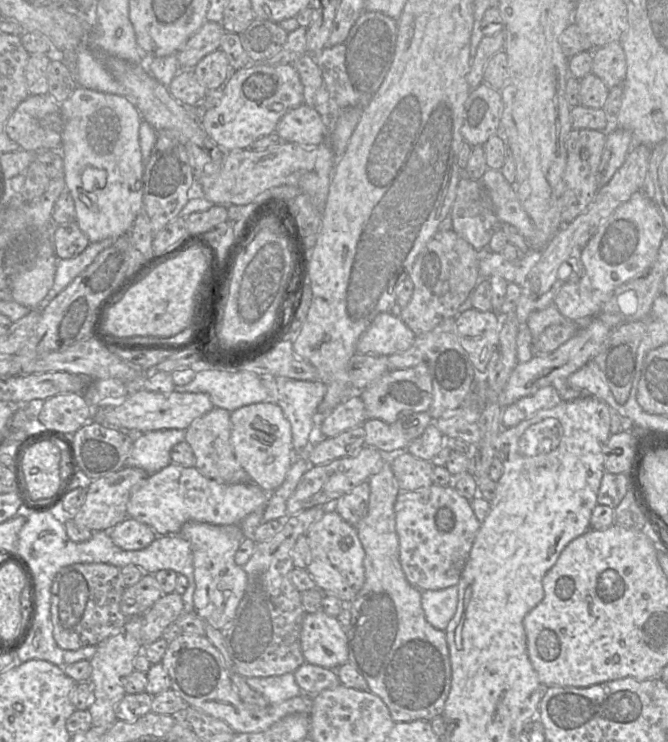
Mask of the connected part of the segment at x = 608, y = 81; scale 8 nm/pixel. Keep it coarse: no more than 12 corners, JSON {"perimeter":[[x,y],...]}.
{"perimeter":[[620,41],[593,50],[592,73],[609,90],[623,84]]}

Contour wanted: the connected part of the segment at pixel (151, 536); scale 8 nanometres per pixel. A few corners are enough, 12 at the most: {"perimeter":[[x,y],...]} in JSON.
{"perimeter":[[129,517],[109,534],[126,551],[144,549],[157,537]]}

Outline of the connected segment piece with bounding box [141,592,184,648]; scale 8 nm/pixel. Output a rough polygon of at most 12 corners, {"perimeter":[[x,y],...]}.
{"perimeter":[[164,594],[144,615],[143,648],[184,613],[182,595]]}

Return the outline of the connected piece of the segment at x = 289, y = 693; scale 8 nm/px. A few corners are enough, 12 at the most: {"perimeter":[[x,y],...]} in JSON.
{"perimeter":[[293,673],[246,678],[269,704],[303,694]]}

